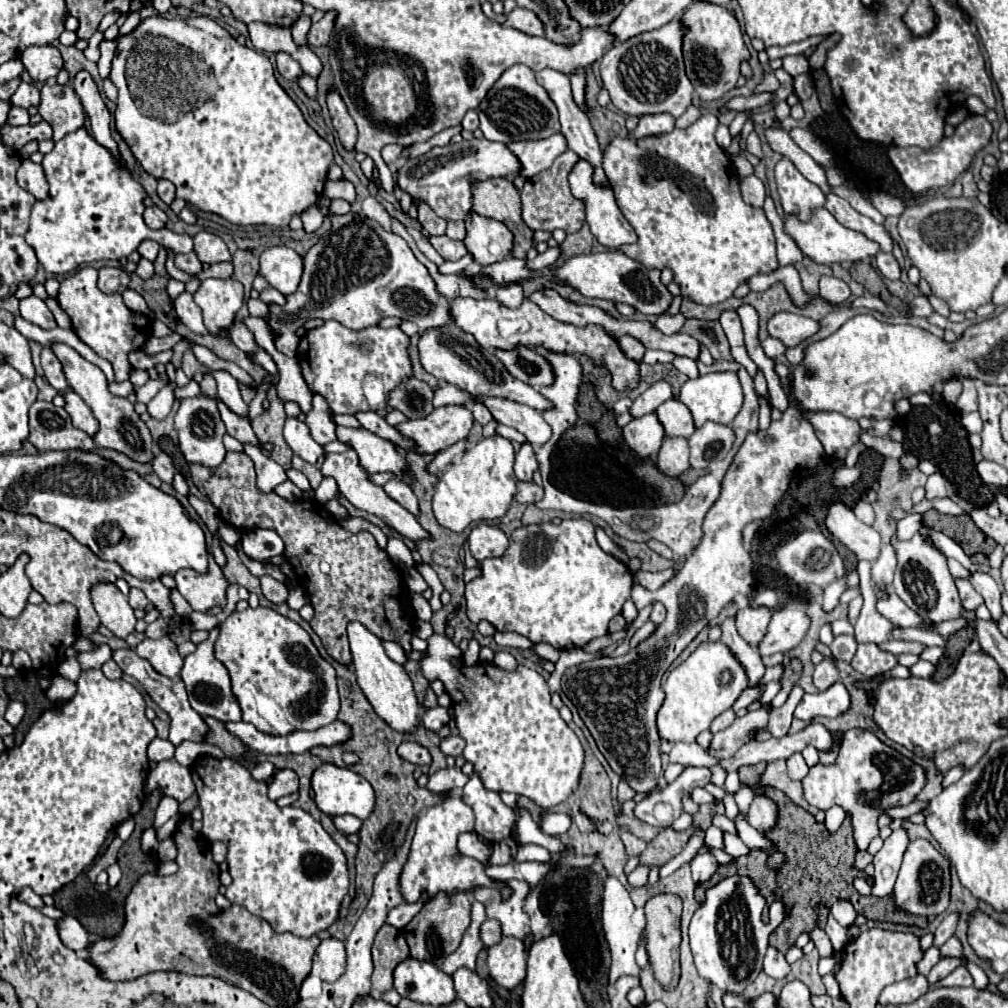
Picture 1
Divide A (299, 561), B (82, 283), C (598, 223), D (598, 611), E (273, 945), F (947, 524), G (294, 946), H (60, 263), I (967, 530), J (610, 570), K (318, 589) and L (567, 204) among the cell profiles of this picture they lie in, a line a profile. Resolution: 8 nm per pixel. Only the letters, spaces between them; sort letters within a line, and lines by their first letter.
A K
B
C
D J
E G
F I
H
L

